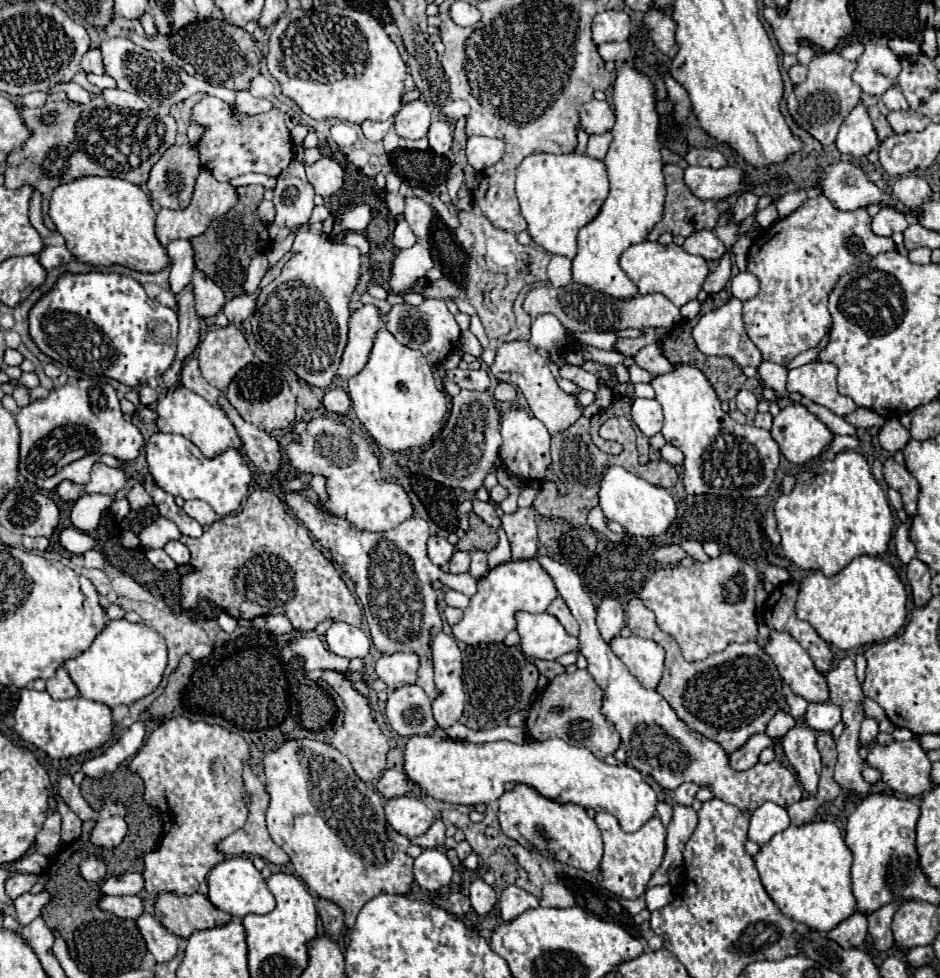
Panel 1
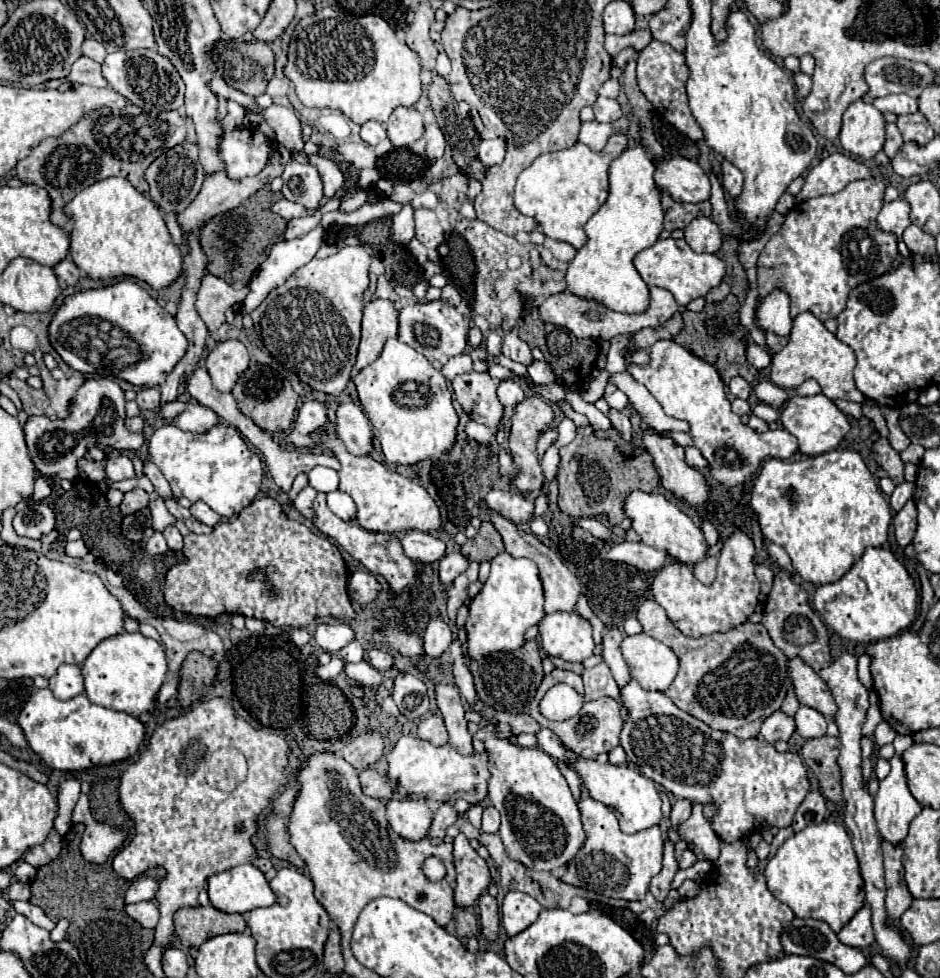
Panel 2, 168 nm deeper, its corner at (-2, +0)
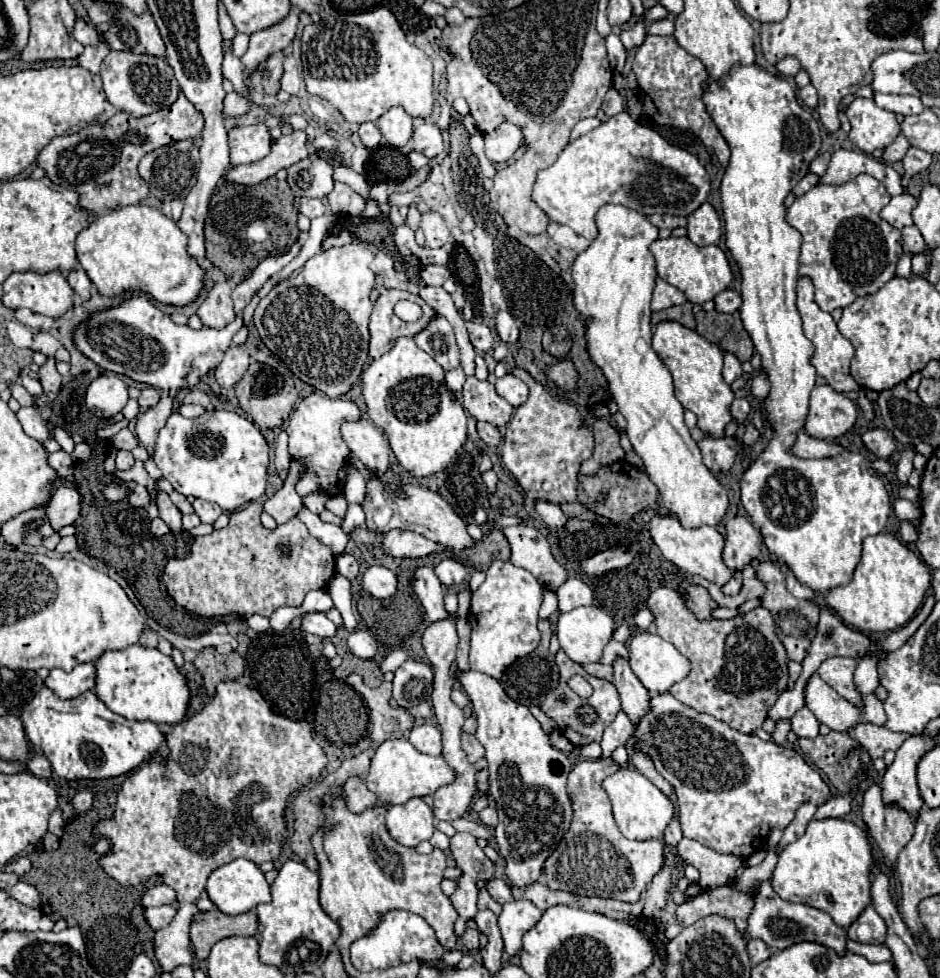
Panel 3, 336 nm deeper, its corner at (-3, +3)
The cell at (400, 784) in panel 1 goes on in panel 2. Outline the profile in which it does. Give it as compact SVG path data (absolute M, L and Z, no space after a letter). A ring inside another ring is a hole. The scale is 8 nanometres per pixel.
M368 768L368 770L362 770L360 774L360 784L362 784L362 792L370 798L380 798L380 800L390 800L394 790L392 790L392 784L386 780L386 776L378 774L376 770Z

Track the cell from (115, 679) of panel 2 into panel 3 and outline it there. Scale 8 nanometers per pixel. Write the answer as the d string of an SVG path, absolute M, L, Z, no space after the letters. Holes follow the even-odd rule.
M131 645L119 651L105 651L97 661L95 695L117 715L135 721L153 723L179 723L185 717L189 703L189 689L185 677L175 667L173 659L159 649L147 649L143 645Z

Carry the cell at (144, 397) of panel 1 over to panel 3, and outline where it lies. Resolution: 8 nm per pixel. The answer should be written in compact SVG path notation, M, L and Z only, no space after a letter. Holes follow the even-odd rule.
M145 387L141 389L141 397L139 397L139 405L141 405L141 411L147 411L149 407L155 407L159 403L159 391L153 389L153 387Z

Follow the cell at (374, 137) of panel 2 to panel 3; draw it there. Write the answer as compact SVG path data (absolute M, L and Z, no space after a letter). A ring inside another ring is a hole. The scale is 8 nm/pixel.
M369 121L369 123L363 123L359 127L359 137L361 137L361 141L365 143L367 149L375 149L379 145L379 141L381 141L381 131L379 131L379 127L375 123Z

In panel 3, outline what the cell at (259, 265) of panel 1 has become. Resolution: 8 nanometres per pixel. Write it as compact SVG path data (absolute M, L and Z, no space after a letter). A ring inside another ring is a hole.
M217 281L201 303L197 315L205 327L223 329L225 325L229 325L235 317L231 303L231 285L227 281Z

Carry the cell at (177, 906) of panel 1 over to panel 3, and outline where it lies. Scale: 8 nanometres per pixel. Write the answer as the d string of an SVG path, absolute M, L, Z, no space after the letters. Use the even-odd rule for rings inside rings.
M219 909L215 911L199 911L191 921L191 943L195 947L197 959L207 959L209 949L215 941L231 935L255 935L257 933L257 915L255 911L247 911L241 915L225 915Z

